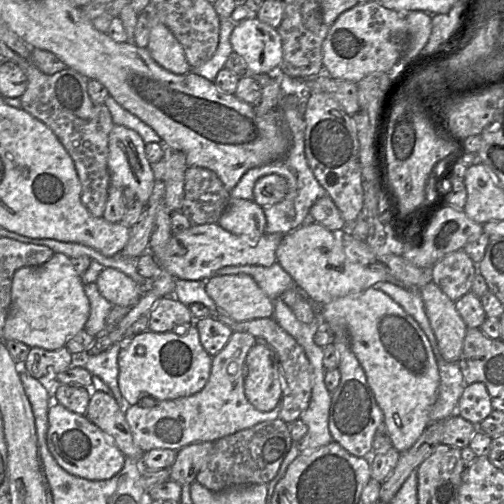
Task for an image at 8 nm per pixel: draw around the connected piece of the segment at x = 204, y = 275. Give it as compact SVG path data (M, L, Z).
M218 223L194 224L181 233L172 234L170 241L163 249L161 266L176 280L202 280L206 283L207 279L215 275L215 273L223 267L240 265L259 265L269 267L273 265L277 261L276 251L283 237L284 235L280 233L264 233L257 240L249 240L228 232Z

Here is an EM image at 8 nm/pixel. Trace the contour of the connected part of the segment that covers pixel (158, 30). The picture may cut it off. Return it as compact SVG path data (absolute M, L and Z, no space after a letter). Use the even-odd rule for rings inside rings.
M151 13L151 30L147 49L152 58L164 69L174 74L186 74L191 68L184 50L172 32Z

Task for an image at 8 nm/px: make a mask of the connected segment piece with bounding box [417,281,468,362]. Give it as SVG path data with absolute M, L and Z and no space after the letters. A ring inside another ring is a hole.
M434 282L417 290L435 334L440 353L447 362L458 362L467 326L452 301Z

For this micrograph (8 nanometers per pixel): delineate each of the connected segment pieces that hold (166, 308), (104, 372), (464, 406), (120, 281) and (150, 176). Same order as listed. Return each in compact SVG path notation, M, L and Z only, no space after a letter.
M173 295L157 301L150 315L148 329L157 333L174 332L183 335L194 322L189 306Z
M125 338L97 355L73 354L75 356L83 356L83 367L93 376L98 376L105 382L111 389L111 394L116 399L123 412L126 412L128 407L132 405L126 401L120 390L118 355L131 341L132 338Z
M475 382L465 386L456 413L478 426L499 403L500 399L491 398L483 383Z
M113 267L104 268L95 283L101 295L112 305L132 307L143 295L142 286Z
M114 124L109 135L108 169L112 187L131 188L147 205L155 179L145 145L136 131Z

